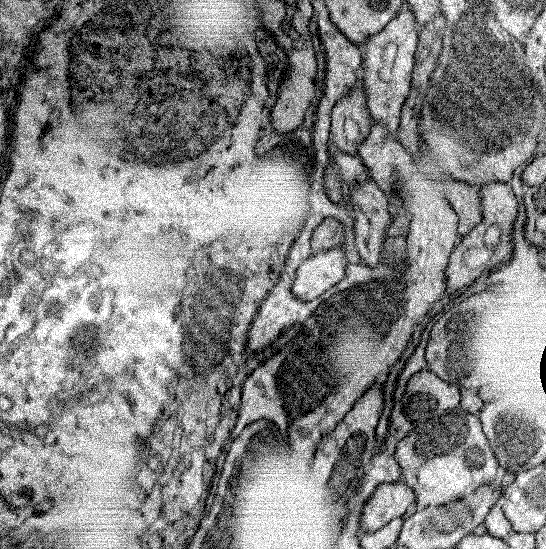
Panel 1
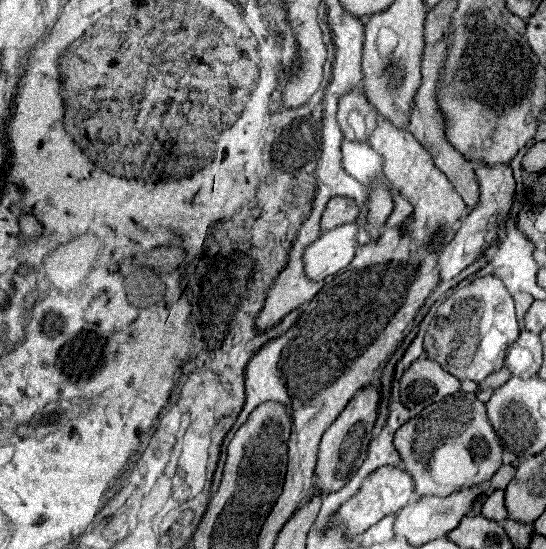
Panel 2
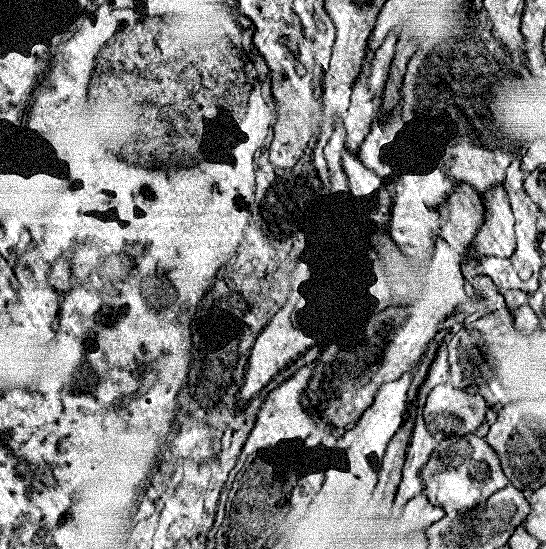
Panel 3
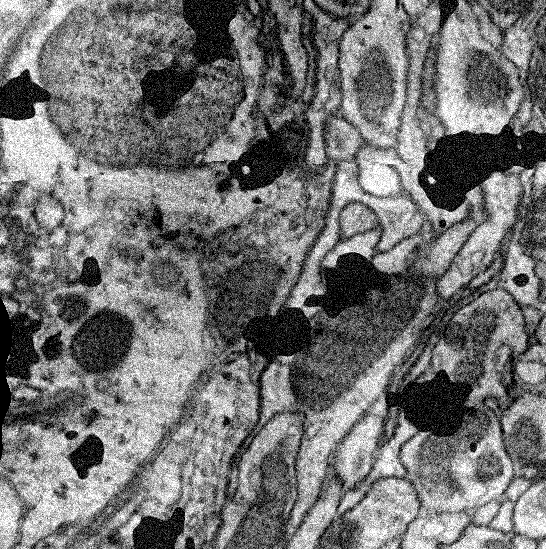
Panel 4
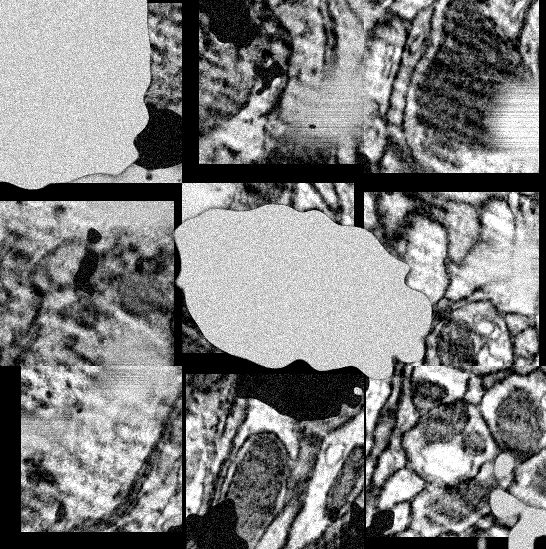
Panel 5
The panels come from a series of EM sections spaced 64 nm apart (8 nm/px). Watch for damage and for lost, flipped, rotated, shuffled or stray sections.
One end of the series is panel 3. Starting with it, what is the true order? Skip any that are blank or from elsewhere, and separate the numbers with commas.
3, 5, 1, 2, 4

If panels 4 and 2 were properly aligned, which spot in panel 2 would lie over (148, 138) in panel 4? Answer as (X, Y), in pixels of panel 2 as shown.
(160, 151)

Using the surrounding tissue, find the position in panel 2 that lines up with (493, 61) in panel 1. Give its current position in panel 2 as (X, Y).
(497, 47)

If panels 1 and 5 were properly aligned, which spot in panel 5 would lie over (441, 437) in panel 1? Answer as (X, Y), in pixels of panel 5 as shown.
(443, 424)

